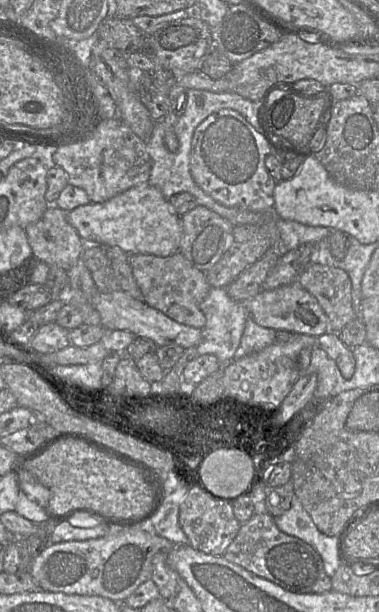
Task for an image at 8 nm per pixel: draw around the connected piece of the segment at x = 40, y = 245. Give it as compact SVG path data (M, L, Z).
M49 206L41 219L24 231L35 260L68 271L81 258L86 244L67 221L67 213L57 206Z

